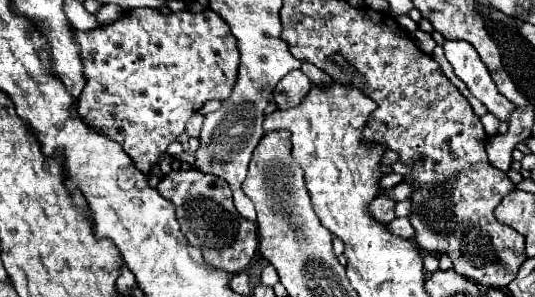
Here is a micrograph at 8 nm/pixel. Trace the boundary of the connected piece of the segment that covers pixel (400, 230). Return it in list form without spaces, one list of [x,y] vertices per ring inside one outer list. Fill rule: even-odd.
[[[407,217],[405,219],[393,219],[387,227],[397,237],[403,237],[403,239],[411,239],[413,237],[413,227],[411,227],[411,223],[409,223]]]

